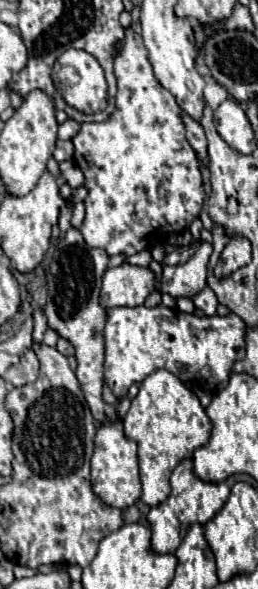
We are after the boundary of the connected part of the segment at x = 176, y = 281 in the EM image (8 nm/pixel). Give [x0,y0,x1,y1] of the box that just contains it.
[151,243,212,299]

